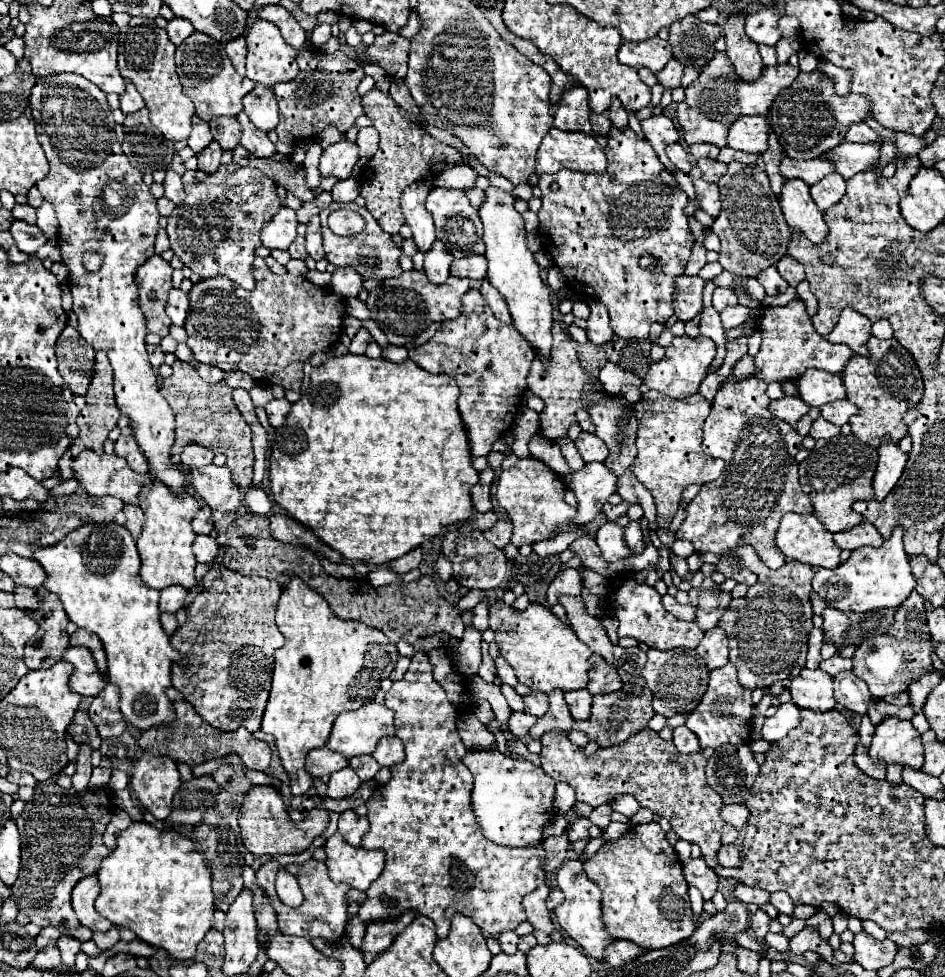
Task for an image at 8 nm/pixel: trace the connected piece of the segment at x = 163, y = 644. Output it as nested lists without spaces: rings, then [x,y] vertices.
[[[117,522],[105,524],[85,524],[75,532],[67,534],[61,542],[53,546],[43,546],[35,550],[33,556],[47,572],[45,588],[55,592],[63,602],[63,608],[71,622],[79,628],[95,632],[107,652],[107,680],[119,686],[121,692],[121,712],[129,724],[141,732],[173,722],[173,702],[167,698],[165,690],[171,686],[171,666],[181,662],[181,654],[169,644],[169,636],[159,622],[159,590],[147,588],[139,578],[141,558],[137,544],[129,530]]]

